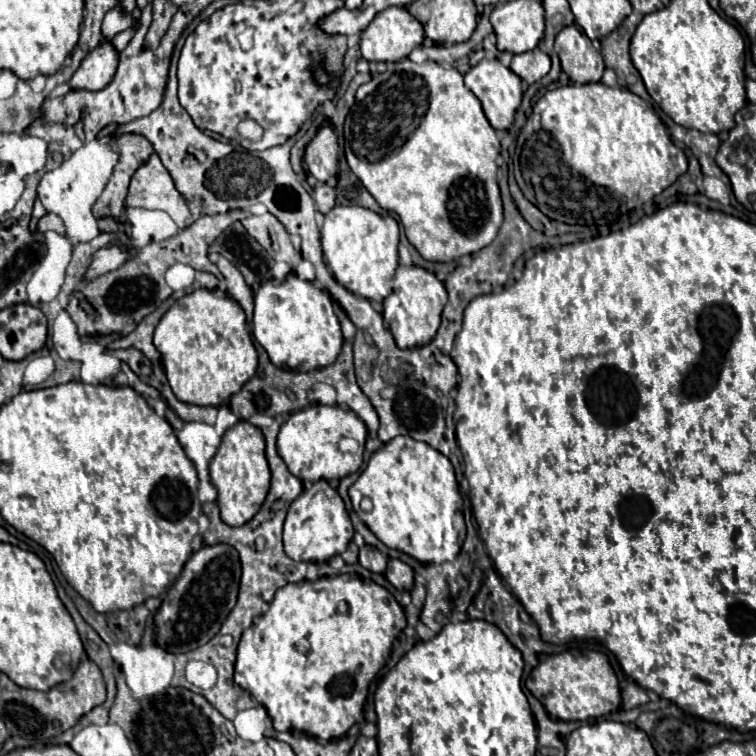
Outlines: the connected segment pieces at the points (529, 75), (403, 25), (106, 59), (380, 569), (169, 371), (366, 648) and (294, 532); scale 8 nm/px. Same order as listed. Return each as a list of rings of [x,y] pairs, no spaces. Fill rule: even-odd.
[[[534,48],[530,52],[516,54],[512,58],[510,70],[514,74],[518,74],[526,84],[534,84],[534,82],[538,82],[540,78],[544,78],[548,74],[548,70],[550,70],[550,58],[540,48]]]
[[[386,8],[362,32],[360,52],[368,62],[396,62],[424,40],[422,24],[406,8]]]
[[[102,42],[94,48],[68,80],[70,90],[100,90],[108,80],[112,80],[112,72],[116,72],[118,52],[110,42]]]
[[[366,544],[359,549],[358,562],[371,572],[382,574],[387,568],[388,558],[377,548]]]
[[[196,290],[176,300],[156,326],[154,344],[162,356],[162,364],[174,396],[194,406],[224,406],[230,396],[236,394],[254,376],[258,366],[258,354],[246,330],[244,310],[228,294],[218,294],[210,290]]]
[[[340,574],[320,577],[316,582],[282,586],[268,612],[262,614],[238,644],[234,682],[246,688],[260,702],[278,732],[298,730],[318,740],[332,740],[348,732],[354,716],[362,714],[368,686],[390,656],[392,640],[404,630],[406,618],[396,598],[376,582]]]
[[[318,480],[310,490],[304,490],[288,508],[284,522],[284,552],[292,560],[302,562],[328,562],[332,556],[342,554],[354,536],[352,522],[338,492],[326,480]]]

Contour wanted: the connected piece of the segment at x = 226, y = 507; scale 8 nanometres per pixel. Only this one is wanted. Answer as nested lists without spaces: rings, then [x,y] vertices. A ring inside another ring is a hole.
[[[240,420],[222,436],[222,444],[210,462],[210,478],[218,488],[218,506],[228,526],[246,524],[264,502],[270,488],[270,468],[264,456],[264,436],[254,424]]]

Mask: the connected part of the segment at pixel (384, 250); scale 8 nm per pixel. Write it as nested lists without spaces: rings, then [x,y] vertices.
[[[336,206],[326,214],[324,226],[320,230],[320,242],[324,250],[324,260],[334,278],[352,294],[358,294],[366,300],[382,302],[394,288],[394,272],[398,266],[398,222],[392,216],[380,216],[368,208],[360,206]]]

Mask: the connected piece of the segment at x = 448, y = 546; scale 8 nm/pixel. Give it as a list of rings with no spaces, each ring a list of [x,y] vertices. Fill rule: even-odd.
[[[396,436],[386,442],[378,452],[374,452],[368,460],[368,466],[362,470],[358,480],[350,488],[352,508],[360,516],[360,520],[376,534],[380,542],[384,542],[392,550],[400,550],[418,562],[440,564],[446,560],[454,560],[461,551],[466,536],[466,525],[463,515],[463,499],[459,485],[456,484],[454,468],[450,460],[438,450],[430,448],[426,442],[412,440],[410,436]],[[368,496],[374,504],[372,512],[360,510],[360,500]]]

